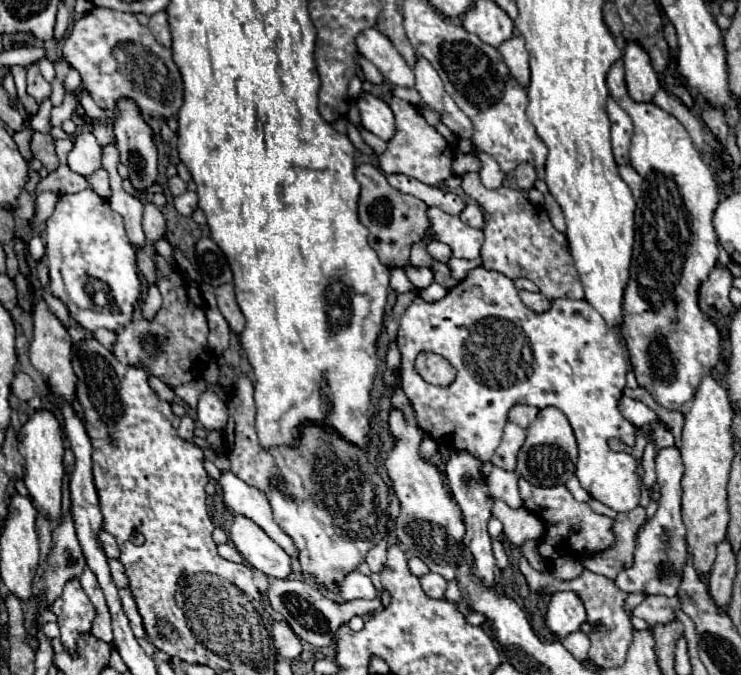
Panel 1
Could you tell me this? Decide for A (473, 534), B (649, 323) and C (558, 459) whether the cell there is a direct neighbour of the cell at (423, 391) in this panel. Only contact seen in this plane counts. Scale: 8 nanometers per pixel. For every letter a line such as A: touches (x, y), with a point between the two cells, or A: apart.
A: touches (473, 454)
B: touches (625, 346)
C: touches (571, 430)

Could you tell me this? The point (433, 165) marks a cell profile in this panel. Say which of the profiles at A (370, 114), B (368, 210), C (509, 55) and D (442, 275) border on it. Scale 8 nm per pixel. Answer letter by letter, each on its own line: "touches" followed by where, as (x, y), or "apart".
A: touches (393, 118)
B: touches (381, 172)
C: apart
D: apart

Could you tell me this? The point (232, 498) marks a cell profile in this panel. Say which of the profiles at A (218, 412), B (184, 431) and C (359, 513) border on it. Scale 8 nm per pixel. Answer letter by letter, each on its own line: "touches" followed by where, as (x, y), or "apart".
A: apart
B: apart
C: touches (270, 509)

